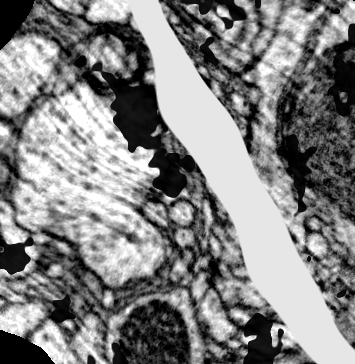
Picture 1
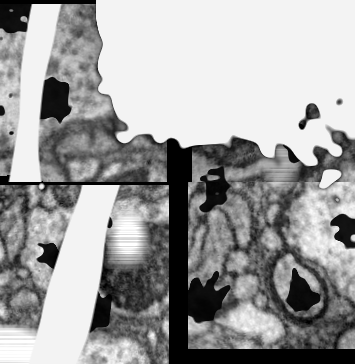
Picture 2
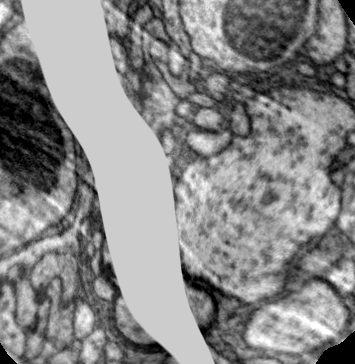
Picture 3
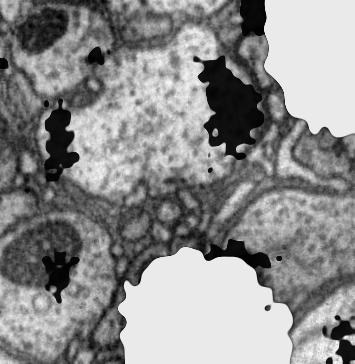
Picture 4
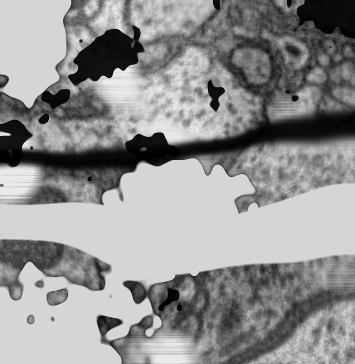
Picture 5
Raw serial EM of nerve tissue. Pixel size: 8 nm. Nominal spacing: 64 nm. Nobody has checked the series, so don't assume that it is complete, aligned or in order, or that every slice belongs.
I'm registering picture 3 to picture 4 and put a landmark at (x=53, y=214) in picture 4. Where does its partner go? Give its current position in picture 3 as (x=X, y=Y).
(x=282, y=54)

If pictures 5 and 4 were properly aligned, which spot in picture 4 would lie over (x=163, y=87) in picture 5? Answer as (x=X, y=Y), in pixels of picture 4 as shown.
(x=171, y=70)

